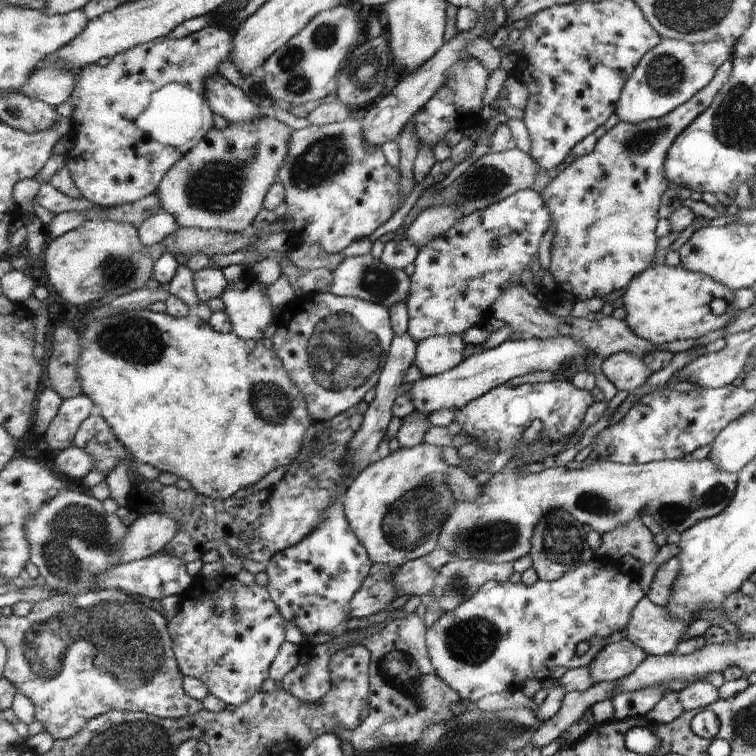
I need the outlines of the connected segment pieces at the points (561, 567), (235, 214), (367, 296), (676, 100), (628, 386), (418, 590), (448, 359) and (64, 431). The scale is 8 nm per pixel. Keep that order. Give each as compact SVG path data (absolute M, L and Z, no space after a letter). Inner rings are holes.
M550 508L534 526L530 536L531 551L529 555L533 560L533 567L540 580L555 581L564 576L565 572L586 564L595 556L595 552L586 542L587 532L581 522L574 520L570 512L562 508Z
M271 112L248 124L232 122L225 129L212 127L206 138L168 170L166 178L159 184L155 193L160 198L161 208L176 218L179 227L224 232L248 230L253 227L256 215L264 209L267 192L279 179L279 172L291 150L292 134L293 130L278 121Z
M370 254L355 257L344 257L344 260L332 270L332 284L328 293L339 297L356 297L374 304L382 304L392 308L398 302L407 302L411 292L411 277L404 270L386 266L380 258Z
M663 38L660 48L652 48L652 52L644 56L644 64L636 68L636 76L628 80L628 88L624 88L623 95L620 96L616 116L620 121L630 124L666 116L708 86L715 78L716 71L727 60L731 60L731 55L734 54L731 50L724 41L694 44Z
M619 352L609 356L601 364L601 369L604 376L616 386L618 391L624 390L629 393L633 393L638 386L642 386L653 374L642 362L642 358L628 352Z
M424 557L405 562L397 568L394 576L392 576L397 596L419 596L426 600L429 597L430 590L434 588L436 574L438 574L438 571L434 570L424 560Z
M462 335L429 336L415 350L415 366L423 377L451 371L464 360L466 344Z
M86 394L65 400L58 413L58 418L52 422L50 432L45 436L46 443L59 452L74 446L80 428L88 418L92 417L94 405L92 397Z

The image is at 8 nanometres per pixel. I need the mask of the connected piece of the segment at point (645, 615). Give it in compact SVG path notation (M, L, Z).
M644 597L635 607L627 628L624 628L624 639L640 646L647 656L664 656L675 651L688 626L682 620L674 620L667 608Z

